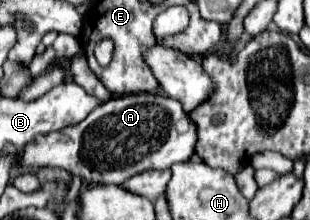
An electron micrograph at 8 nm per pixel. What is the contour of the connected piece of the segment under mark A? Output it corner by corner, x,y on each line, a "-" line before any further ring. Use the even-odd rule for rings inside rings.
145,92
145,94
113,96
107,104
91,112
83,122
69,126
65,130
47,134
45,138
37,138
35,144
29,144
21,150
19,158
21,158
21,164
29,168
61,166
67,172
83,178
85,182
123,184
127,178
141,174
145,170
165,170
175,162
189,162
191,156
195,154
195,142
197,142
197,126
195,122
191,122
183,106
179,106
179,102
159,92

